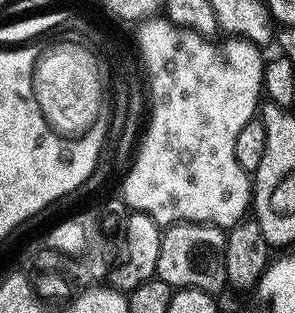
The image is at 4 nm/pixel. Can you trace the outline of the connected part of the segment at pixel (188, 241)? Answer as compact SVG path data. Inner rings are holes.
M172 224L163 228L161 254L157 257L155 276L172 290L196 288L219 294L228 287L226 278L226 244L228 233L210 224Z

